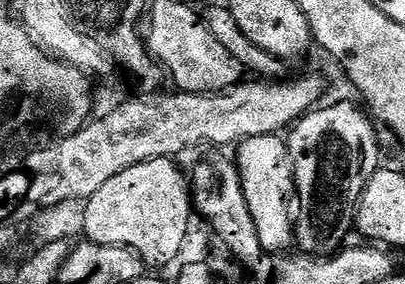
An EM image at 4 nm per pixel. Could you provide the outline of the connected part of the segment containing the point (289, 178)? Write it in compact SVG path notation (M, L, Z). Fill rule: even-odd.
M262 134L261 136L253 136L252 138L244 138L242 142L238 143L237 151L239 155L236 156L235 162L239 165L239 171L237 171L237 177L241 188L243 189L243 195L245 196L245 204L249 204L249 216L253 218L253 224L257 230L257 236L261 236L261 244L264 251L268 255L279 254L282 250L287 250L290 246L293 246L293 217L291 218L291 206L287 203L287 197L292 197L295 194L295 173L291 167L291 160L287 153L287 143L279 134Z

